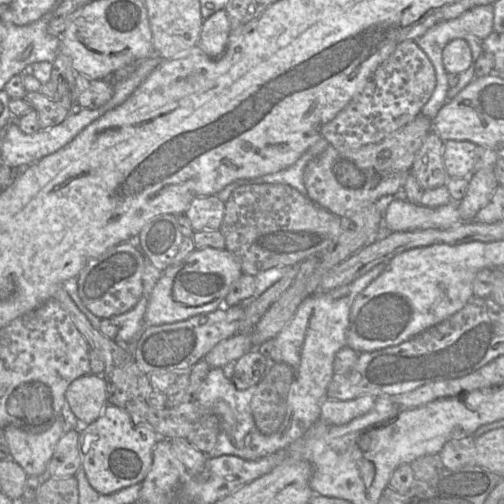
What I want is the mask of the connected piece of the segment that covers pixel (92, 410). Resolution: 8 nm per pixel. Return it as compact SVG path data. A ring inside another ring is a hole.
M85 375L75 379L66 391L66 403L81 425L94 422L108 403L109 385L101 375Z

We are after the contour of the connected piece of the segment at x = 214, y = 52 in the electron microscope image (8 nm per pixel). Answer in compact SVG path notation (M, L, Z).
M225 9L217 10L203 21L198 46L211 58L220 57L228 43L231 27Z

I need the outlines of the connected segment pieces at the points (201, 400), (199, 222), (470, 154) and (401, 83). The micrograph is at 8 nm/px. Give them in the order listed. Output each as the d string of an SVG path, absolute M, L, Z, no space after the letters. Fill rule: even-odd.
M387 262L377 264L371 270L347 285L309 296L299 306L290 322L277 334L275 346L266 357L267 368L261 380L254 386L238 392L222 368L210 368L196 398L198 404L212 410L219 418L220 432L209 458L234 455L245 460L256 460L286 448L299 439L319 420L322 404L328 400L327 388L334 375L334 359L337 352L347 346L349 316L355 298L386 268ZM246 432L245 447L238 448L235 443Z
M202 196L193 199L185 211L195 232L219 230L224 217L225 203L214 196Z
M444 141L442 151L445 170L450 178L468 178L474 171L474 152L477 145L470 141Z
M404 40L374 71L360 93L322 128L322 137L336 148L357 149L378 143L420 114L436 86L435 69L415 40Z

